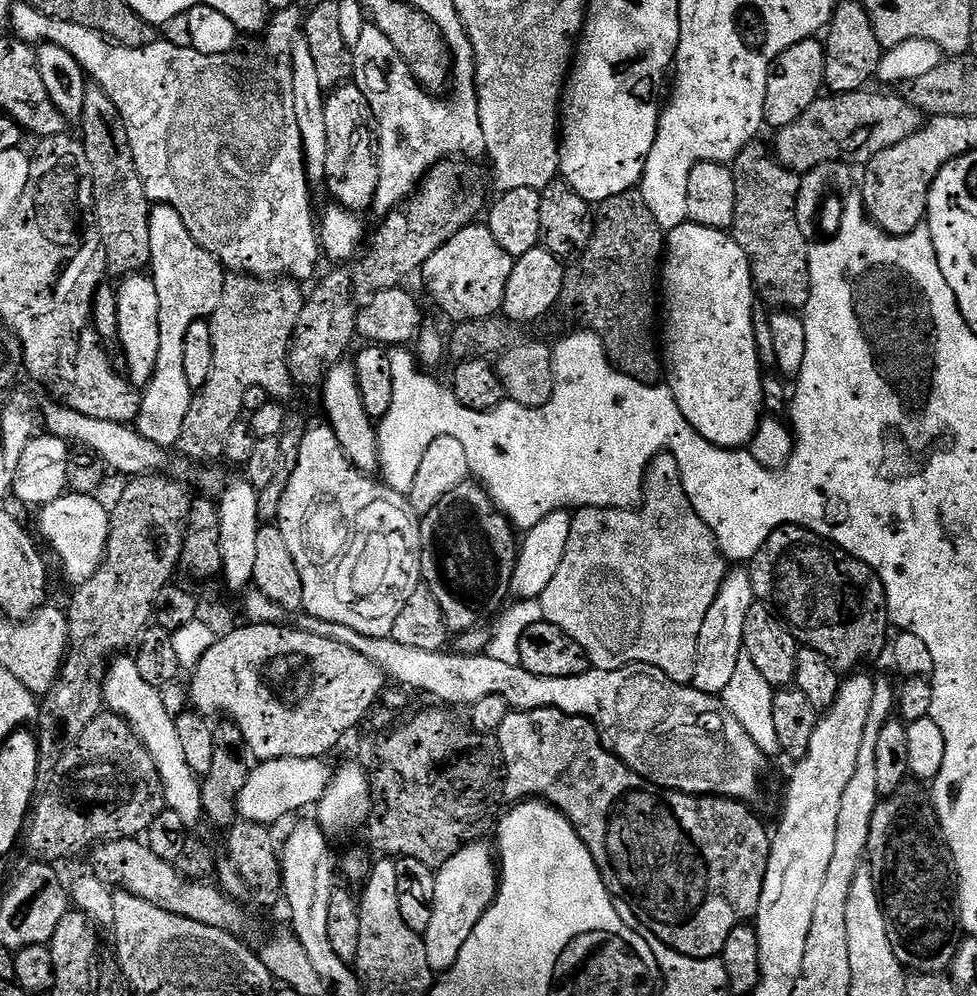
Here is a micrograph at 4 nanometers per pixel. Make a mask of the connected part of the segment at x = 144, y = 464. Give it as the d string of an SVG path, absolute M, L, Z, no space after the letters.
M56 403L45 410L44 416L42 412L43 427L45 424L48 427L45 429L51 435L67 440L73 445L84 444L80 446L97 456L101 456L111 471L113 468L114 471L121 472L124 478L156 474L163 469L160 467L164 464L165 449L161 448L159 444L147 440L135 427L109 420L86 418L86 414L69 408L63 403Z

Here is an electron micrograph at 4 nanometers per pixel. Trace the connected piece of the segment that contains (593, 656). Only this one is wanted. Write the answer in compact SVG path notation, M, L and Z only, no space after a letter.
M661 452L655 456L648 466L648 473L644 476L644 499L637 508L582 508L572 517L570 526L570 542L566 542L566 555L562 558L562 566L558 566L558 574L554 574L550 586L540 595L539 602L542 606L544 619L549 620L554 626L566 630L582 650L586 650L588 662L592 668L602 670L618 670L619 668L629 668L631 664L649 664L662 674L666 674L674 682L679 684L692 684L694 670L696 669L696 651L698 650L698 638L702 634L702 622L706 622L706 614L710 614L710 606L714 606L714 598L718 598L720 588L724 585L724 579L728 577L730 571L729 561L716 544L714 534L702 518L694 510L686 490L682 486L682 474L678 462L672 453Z

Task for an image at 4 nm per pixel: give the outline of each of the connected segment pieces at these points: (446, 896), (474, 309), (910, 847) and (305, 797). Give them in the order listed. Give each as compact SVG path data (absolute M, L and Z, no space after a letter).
M473 842L464 845L450 862L446 862L436 872L436 885L434 886L434 918L430 918L430 926L423 932L426 954L430 958L433 973L443 974L453 968L458 962L458 954L462 954L462 946L466 946L466 938L478 926L478 922L486 914L486 910L496 901L498 891L498 860L494 855L494 848L488 842Z
M473 222L458 230L441 248L426 258L422 269L424 284L430 295L452 322L481 320L497 315L504 307L506 282L510 282L510 270L514 258L498 246L494 234L483 223Z
M905 786L898 789L893 796L881 799L870 822L867 855L870 857L870 867L886 918L890 946L894 946L894 958L898 958L905 970L916 974L947 973L952 967L956 951L960 948L961 937L956 936L956 928L958 932L961 927L958 911L960 886L952 852L944 841L944 832L940 829L936 808L925 789L923 792L920 788Z
M278 758L257 763L238 798L239 815L250 822L276 826L283 816L299 808L319 805L334 777L334 768L328 762L324 758Z

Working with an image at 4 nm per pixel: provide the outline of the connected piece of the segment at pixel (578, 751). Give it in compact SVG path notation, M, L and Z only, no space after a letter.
M539 708L538 710L510 710L506 718L502 718L502 726L495 733L496 741L502 746L504 759L504 798L508 802L524 802L535 798L545 804L557 808L574 826L578 838L590 850L594 862L600 871L600 877L608 887L613 897L628 900L650 930L668 948L673 948L678 954L689 956L695 960L715 960L721 955L726 946L726 938L740 924L751 921L758 910L758 902L762 898L762 882L766 882L766 866L772 853L772 836L764 829L764 824L751 812L749 805L743 800L730 800L726 796L692 796L688 792L674 792L670 788L659 788L642 778L634 770L625 766L614 752L609 752L600 740L600 731L584 716L566 714L557 708Z

